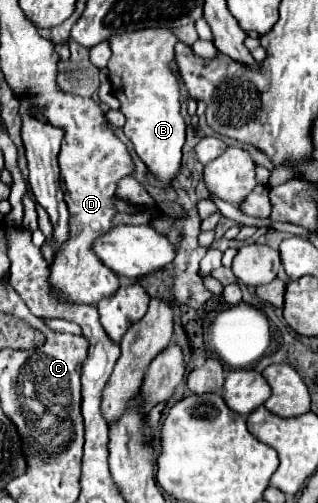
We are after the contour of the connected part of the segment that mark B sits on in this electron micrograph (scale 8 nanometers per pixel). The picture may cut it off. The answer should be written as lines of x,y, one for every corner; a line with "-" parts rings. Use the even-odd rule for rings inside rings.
139,29
111,35
109,79
113,95
121,103
121,113
127,117
123,127
137,155
149,171
161,181
175,179
181,167
181,147
185,143
185,119
179,105
179,75
173,69
175,43
179,39
171,29

